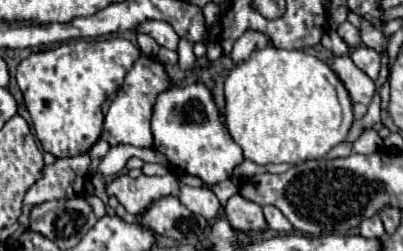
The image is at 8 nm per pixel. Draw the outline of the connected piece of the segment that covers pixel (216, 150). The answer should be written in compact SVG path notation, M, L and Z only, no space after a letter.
M204 83L172 87L158 95L152 115L152 133L154 149L168 157L172 169L202 179L206 187L214 187L230 179L232 171L244 161L242 149L234 139L230 139L226 123L220 121L212 91Z

